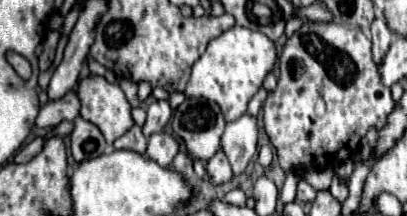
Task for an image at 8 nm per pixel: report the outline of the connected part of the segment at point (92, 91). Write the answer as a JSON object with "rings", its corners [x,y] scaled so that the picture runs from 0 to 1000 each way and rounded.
{"rings":[[[221,347],[192,384],[197,458],[197,542],[231,569],[265,671],[300,634],[324,579],[319,477],[305,449],[305,421],[285,384],[265,384],[256,356]]]}

